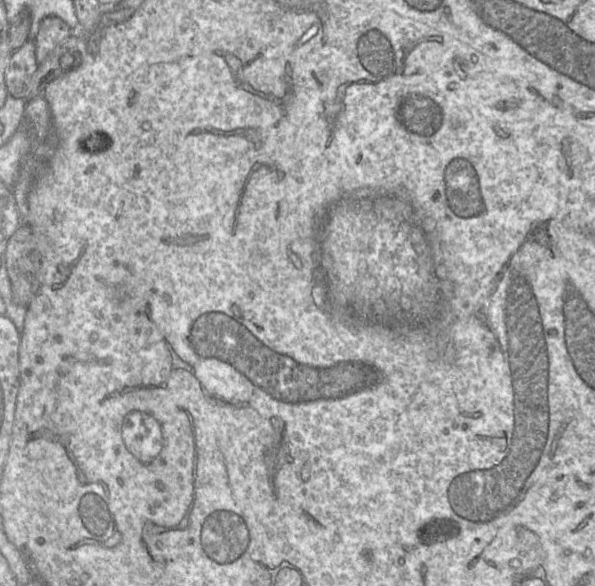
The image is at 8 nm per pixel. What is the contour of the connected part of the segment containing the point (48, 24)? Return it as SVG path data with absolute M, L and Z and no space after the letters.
M48 16L42 19L39 31L34 38L36 60L42 63L53 49L72 34L72 29L62 19Z

